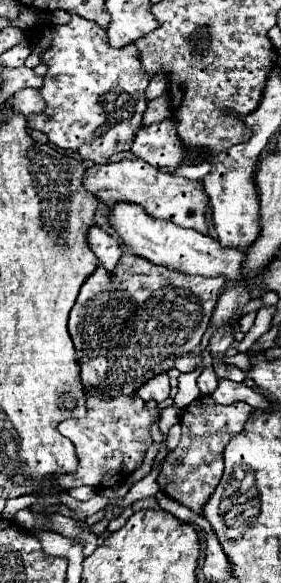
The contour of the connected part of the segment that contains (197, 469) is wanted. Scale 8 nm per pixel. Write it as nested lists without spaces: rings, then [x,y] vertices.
[[[200,395],[188,407],[184,407],[184,443],[180,443],[162,461],[158,475],[160,489],[174,501],[186,505],[190,511],[200,513],[204,503],[220,483],[224,471],[222,451],[226,443],[242,431],[250,413],[252,407],[242,401],[234,405],[218,405],[214,403],[214,399],[210,399],[210,395]]]

